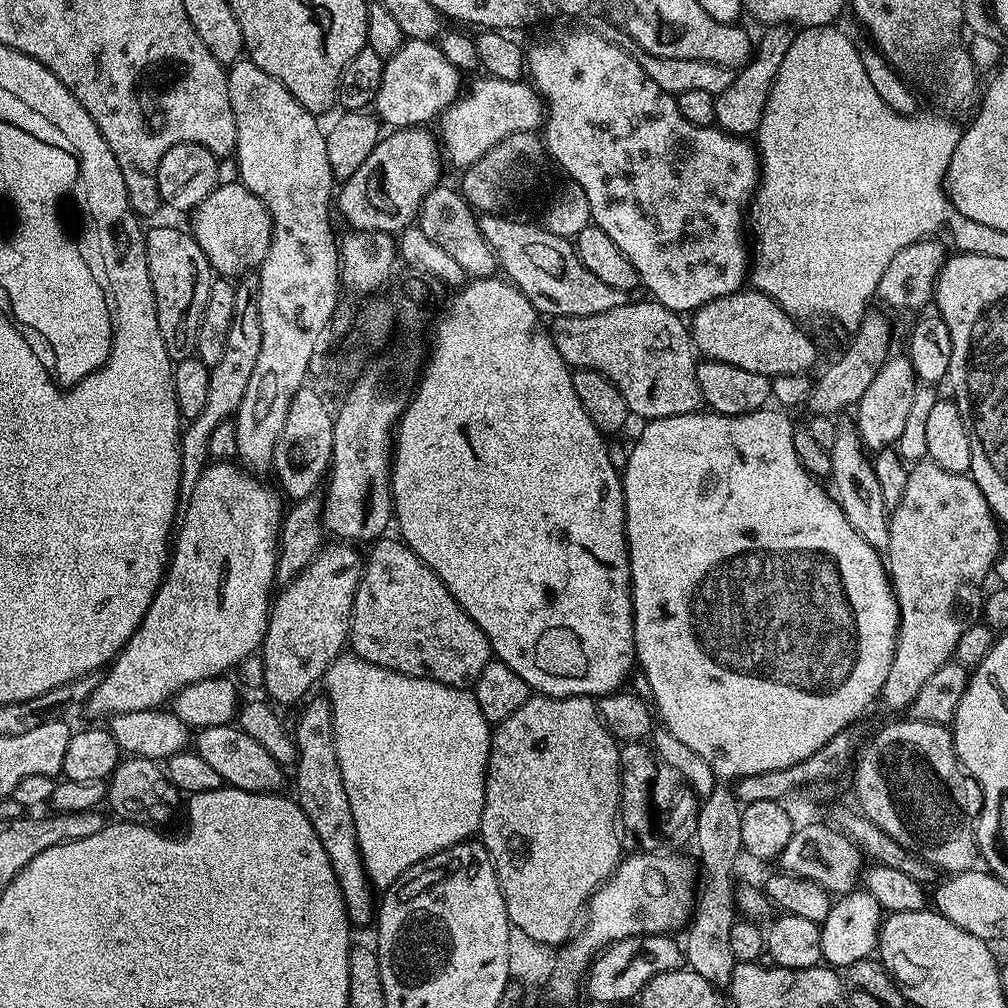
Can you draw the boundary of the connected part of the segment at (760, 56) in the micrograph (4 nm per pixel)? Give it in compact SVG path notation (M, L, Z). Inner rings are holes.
M768 30L755 45L751 58L733 77L730 86L720 92L715 102L716 124L724 131L741 138L753 135L760 128L761 116L766 102L770 98L770 90L776 81L778 70L782 66L782 58L786 58L788 40L776 40L775 31Z

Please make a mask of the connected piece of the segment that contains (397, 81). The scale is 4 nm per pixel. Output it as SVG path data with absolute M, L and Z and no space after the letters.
M423 38L405 39L404 45L385 59L382 86L378 86L374 105L375 115L392 130L431 125L431 120L433 123L460 95L460 80L462 73L450 66L439 43Z

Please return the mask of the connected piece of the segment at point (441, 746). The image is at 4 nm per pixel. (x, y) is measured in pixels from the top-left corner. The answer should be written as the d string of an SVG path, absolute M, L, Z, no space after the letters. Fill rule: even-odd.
M355 654L341 655L324 672L322 681L323 695L332 711L334 726L334 750L338 754L338 770L342 770L342 786L346 786L346 798L350 798L350 811L354 813L354 830L358 834L358 850L373 889L389 888L403 872L410 870L418 862L460 844L463 840L473 839L480 831L482 806L488 773L488 749L490 747L490 725L488 719L478 710L475 695L468 688L455 688L442 682L434 682L417 676L407 676L382 666L374 666L361 660Z

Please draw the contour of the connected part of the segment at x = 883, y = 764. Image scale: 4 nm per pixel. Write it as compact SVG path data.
M896 718L893 724L888 724L884 729L881 730L880 733L877 734L876 737L873 738L872 741L869 742L868 745L863 745L862 751L859 753L858 759L855 761L854 770L856 766L856 800L855 803L858 805L859 811L863 813L863 815L867 816L870 822L874 822L874 826L878 826L882 829L886 834L890 836L890 838L894 842L898 842L906 849L907 852L913 852L916 856L921 856L926 862L930 862L935 866L937 870L944 874L955 874L958 872L966 872L969 871L973 867L972 863L977 863L978 860L978 849L976 847L976 819L980 817L980 811L982 810L982 806L984 805L984 795L982 794L982 790L980 789L980 784L975 780L971 774L966 771L964 765L961 764L960 759L956 756L956 747L954 746L954 742L952 741L951 731L943 724L935 724L934 722L922 722L921 720L914 720L911 718L905 718L905 720L900 720L904 718Z

